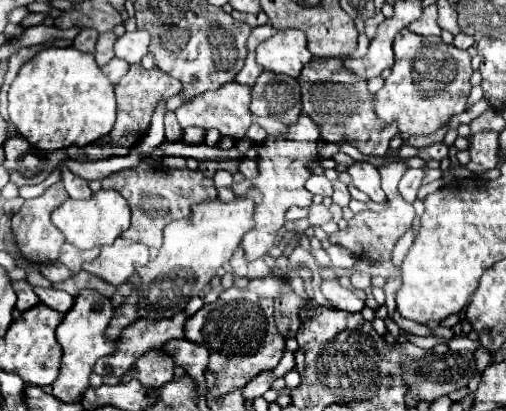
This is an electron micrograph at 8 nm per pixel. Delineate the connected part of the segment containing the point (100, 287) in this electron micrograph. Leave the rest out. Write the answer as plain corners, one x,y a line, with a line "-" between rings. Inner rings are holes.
79,271
75,275
71,275
69,279
65,281
59,281
59,283
53,283
55,289
63,289
67,291
69,295
77,297
81,291
85,289
93,289
97,293
101,293
103,297
111,297
115,293
115,287
113,285
107,285
105,281
101,281
99,277
93,277
89,271

